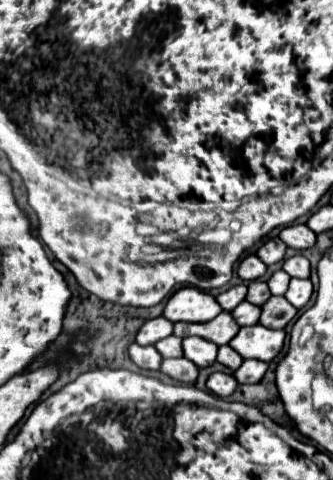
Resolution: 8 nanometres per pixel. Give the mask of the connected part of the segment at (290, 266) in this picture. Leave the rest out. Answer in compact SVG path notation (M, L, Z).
M294 255L284 261L284 271L290 277L310 277L310 261L304 255Z

